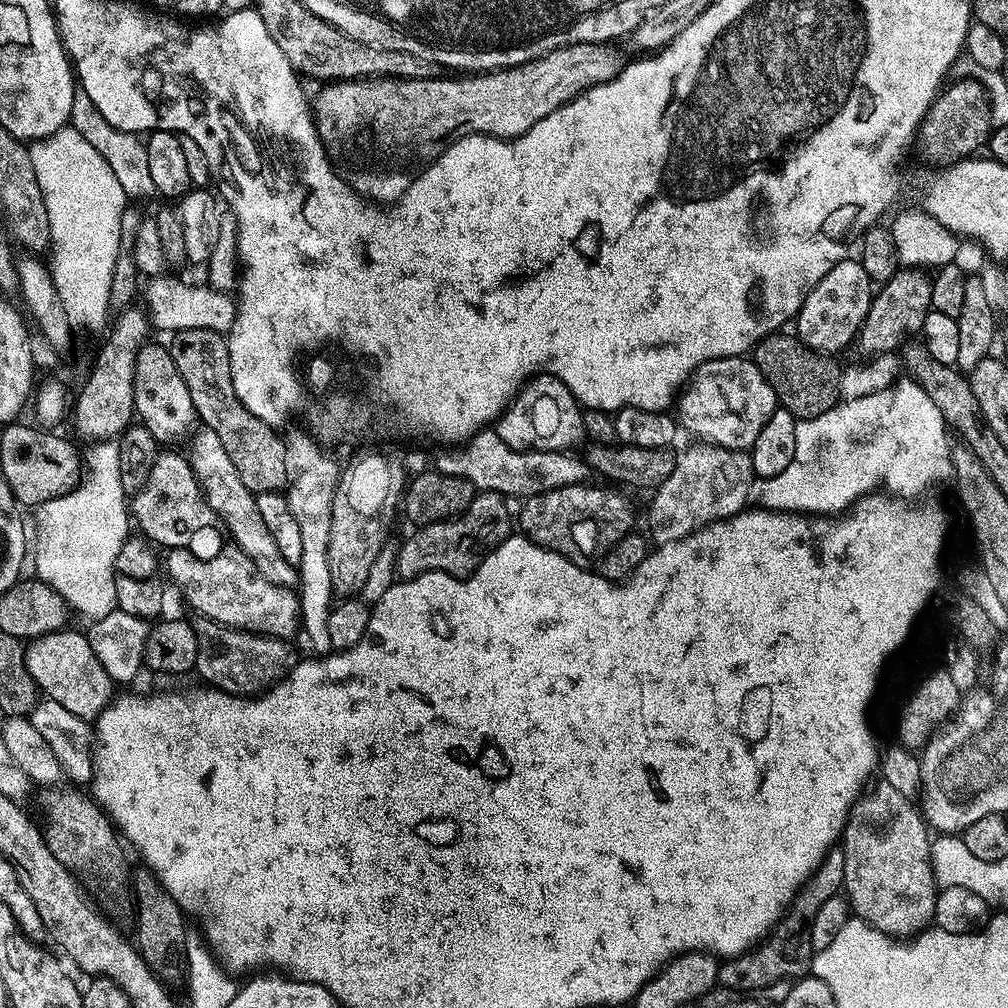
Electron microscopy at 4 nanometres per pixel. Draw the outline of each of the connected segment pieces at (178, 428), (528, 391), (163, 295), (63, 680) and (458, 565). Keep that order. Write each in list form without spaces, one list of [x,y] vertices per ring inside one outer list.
[[[149,342],[138,350],[134,362],[132,397],[135,415],[142,421],[144,428],[154,434],[157,442],[176,440],[184,435],[187,437],[193,427],[191,424],[197,423],[198,417],[190,402],[190,390],[186,390],[186,382],[182,374],[178,374],[178,366],[174,366],[174,358],[163,343]]]
[[[537,375],[520,389],[494,430],[506,446],[519,452],[566,452],[585,439],[584,413],[576,395],[557,376]]]
[[[172,274],[149,277],[142,290],[142,298],[144,294],[146,304],[144,310],[149,325],[155,331],[158,329],[172,334],[182,329],[210,329],[224,334],[232,328],[236,317],[236,303],[229,293],[214,291],[204,284],[201,286],[180,284],[174,277],[168,275]]]
[[[68,631],[50,632],[31,641],[27,645],[24,654],[26,666],[30,670],[30,678],[34,678],[37,689],[47,699],[54,702],[62,702],[62,706],[66,706],[66,710],[70,710],[70,714],[78,714],[78,718],[92,722],[100,715],[100,711],[103,708],[108,707],[113,699],[114,691],[112,692],[112,688],[114,689],[114,681],[106,674],[106,670],[102,670],[98,658],[94,658],[94,650],[90,650],[90,642],[87,635],[83,631]]]
[[[481,491],[472,500],[472,505],[454,520],[443,520],[437,524],[425,524],[415,529],[416,533],[405,542],[396,556],[396,576],[401,580],[412,580],[423,572],[449,572],[452,576],[467,578],[479,568],[489,552],[507,540],[514,532],[514,512],[508,509],[509,501],[499,492]]]

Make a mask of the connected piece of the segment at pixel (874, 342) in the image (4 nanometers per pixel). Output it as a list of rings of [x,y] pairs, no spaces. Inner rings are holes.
[[[901,267],[879,285],[873,295],[872,305],[860,327],[858,345],[865,354],[893,352],[907,339],[917,335],[926,322],[926,314],[932,311],[932,276],[919,268]]]

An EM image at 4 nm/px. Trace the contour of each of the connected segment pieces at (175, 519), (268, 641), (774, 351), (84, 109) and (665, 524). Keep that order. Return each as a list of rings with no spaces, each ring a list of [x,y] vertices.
[[[161,451],[146,478],[146,486],[134,493],[130,500],[130,512],[134,524],[141,528],[143,535],[153,545],[161,544],[164,550],[186,548],[193,542],[192,535],[208,528],[214,521],[214,513],[196,475],[188,462],[187,455]]]
[[[197,615],[195,619],[191,621],[198,642],[195,675],[200,675],[205,685],[221,688],[223,692],[235,696],[263,693],[277,680],[289,676],[302,659],[301,653],[296,653],[295,646],[287,639],[227,628],[224,624],[202,615]]]
[[[772,333],[756,345],[754,359],[760,366],[760,373],[776,392],[779,407],[794,414],[797,420],[809,420],[818,414],[826,414],[826,410],[833,408],[841,399],[841,365],[836,365],[831,355],[806,347],[795,335],[784,335]]]
[[[81,86],[75,90],[69,123],[72,128],[78,130],[78,134],[86,138],[86,142],[90,143],[90,146],[102,154],[102,158],[105,158],[107,165],[114,172],[127,199],[153,199],[156,196],[156,187],[151,180],[147,145],[143,139],[137,133],[122,131],[112,126],[98,111],[98,106]]]
[[[696,442],[693,448],[677,455],[674,474],[670,474],[670,478],[666,478],[666,482],[651,493],[652,510],[648,514],[651,539],[657,545],[669,544],[708,524],[728,520],[745,511],[747,504],[744,503],[749,503],[753,481],[752,458],[747,451]]]

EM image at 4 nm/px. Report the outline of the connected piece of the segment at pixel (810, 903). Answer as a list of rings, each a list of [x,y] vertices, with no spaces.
[[[840,850],[829,852],[828,857],[820,864],[818,870],[797,892],[792,900],[792,907],[784,913],[783,920],[772,929],[763,942],[756,945],[750,952],[741,956],[725,959],[716,969],[716,978],[721,988],[729,988],[737,994],[760,994],[764,989],[776,982],[788,980],[795,982],[809,975],[812,967],[812,943],[810,942],[810,926],[814,922],[814,914],[829,898],[841,895],[846,862]]]

